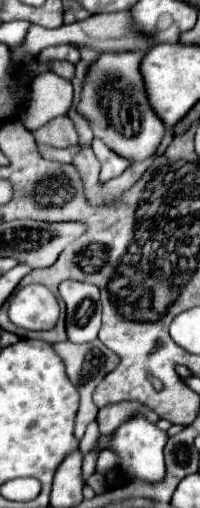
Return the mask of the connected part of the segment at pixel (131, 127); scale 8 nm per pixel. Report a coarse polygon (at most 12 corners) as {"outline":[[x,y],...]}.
{"outline":[[104,53],[78,111],[132,163],[164,131],[138,71],[142,53]]}

